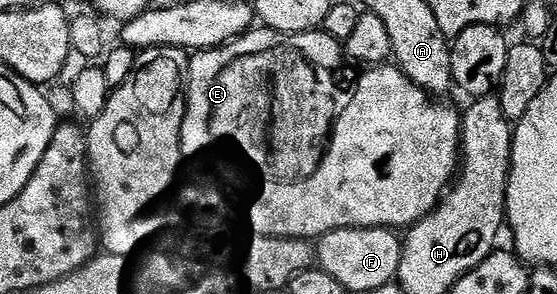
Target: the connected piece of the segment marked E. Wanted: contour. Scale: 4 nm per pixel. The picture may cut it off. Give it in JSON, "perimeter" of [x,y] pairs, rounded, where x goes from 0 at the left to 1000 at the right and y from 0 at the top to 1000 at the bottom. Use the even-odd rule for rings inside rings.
{"perimeter":[[[474,88],[456,92],[452,102],[440,112],[436,122],[427,122],[425,133],[411,150],[400,150],[393,163],[372,163],[355,173],[352,187],[339,207],[339,252],[336,262],[336,296],[332,303],[332,398],[329,401],[329,442],[325,446],[325,537],[334,561],[346,568],[346,585],[355,599],[355,616],[366,619],[377,643],[388,646],[399,670],[406,667],[415,690],[425,707],[434,707],[440,718],[440,735],[447,745],[447,776],[454,786],[456,806],[467,810],[472,803],[499,803],[503,816],[553,816],[560,820],[562,803],[582,810],[594,782],[609,782],[610,776],[704,776],[707,782],[727,782],[736,769],[749,762],[763,735],[770,735],[785,697],[792,690],[803,643],[815,622],[817,602],[824,585],[824,548],[828,541],[828,401],[829,384],[819,381],[806,354],[792,354],[790,337],[779,333],[772,316],[761,313],[758,299],[749,293],[745,279],[722,245],[711,224],[670,224],[655,245],[641,272],[641,303],[634,313],[634,330],[627,340],[627,357],[612,381],[612,398],[598,422],[598,395],[591,378],[598,367],[598,296],[603,293],[605,272],[598,262],[598,241],[610,224],[616,207],[616,150],[614,139],[594,129],[582,102],[567,109],[539,109],[537,116],[519,116],[517,109],[497,109],[490,95]],[[562,354],[569,354],[569,367],[576,381],[562,381]]]}

